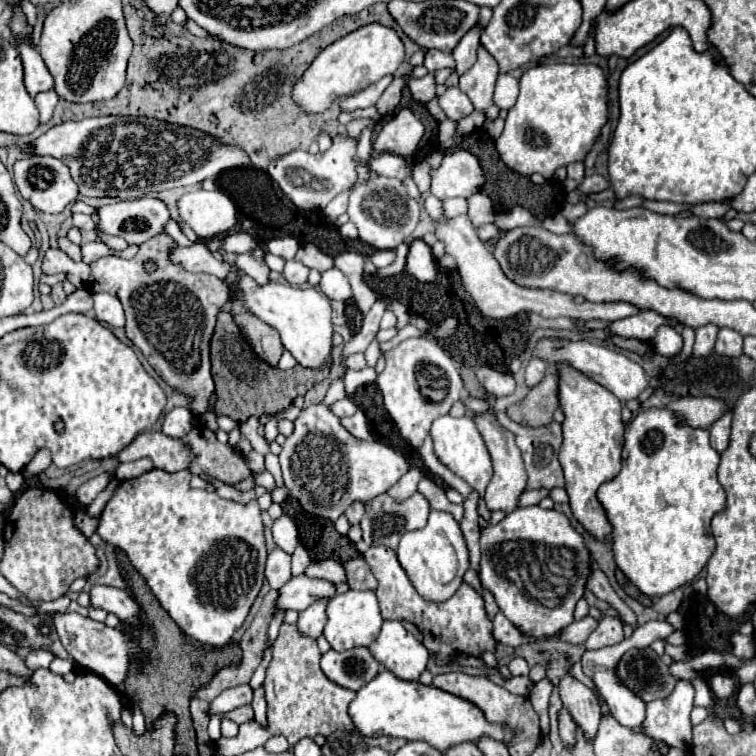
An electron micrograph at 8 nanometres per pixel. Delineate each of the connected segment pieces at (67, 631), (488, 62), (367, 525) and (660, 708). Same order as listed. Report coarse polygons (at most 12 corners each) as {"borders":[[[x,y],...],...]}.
{"borders":[[[52,614],[68,654],[112,686],[130,640],[80,614]],[[480,44],[476,64],[460,76],[460,90],[494,120],[498,64]],[[418,492],[366,504],[364,542],[396,550],[402,532],[424,528],[430,506]],[[678,680],[646,704],[644,734],[674,748],[692,740],[694,686]]]}

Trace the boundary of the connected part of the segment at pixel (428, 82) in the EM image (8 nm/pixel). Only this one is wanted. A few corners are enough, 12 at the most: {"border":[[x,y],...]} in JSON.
{"border":[[432,73],[408,78],[412,98],[422,104],[436,96]]}

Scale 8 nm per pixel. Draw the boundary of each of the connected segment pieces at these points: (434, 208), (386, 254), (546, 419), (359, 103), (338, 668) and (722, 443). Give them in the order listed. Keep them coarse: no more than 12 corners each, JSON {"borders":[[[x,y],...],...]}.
{"borders":[[[436,196],[424,200],[424,210],[430,218],[446,220],[442,202]],[[378,250],[370,260],[376,268],[394,262],[392,250]],[[548,374],[506,414],[546,426],[558,408],[558,378]],[[392,80],[378,82],[340,100],[340,110],[351,112],[374,106]],[[368,648],[328,650],[322,672],[358,690],[380,672]],[[732,412],[710,428],[712,448],[722,454],[730,444]]]}

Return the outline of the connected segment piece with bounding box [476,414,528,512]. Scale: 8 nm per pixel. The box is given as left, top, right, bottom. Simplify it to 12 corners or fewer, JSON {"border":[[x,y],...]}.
{"border":[[492,414],[476,416],[494,464],[484,502],[512,512],[526,488],[520,448]]}

